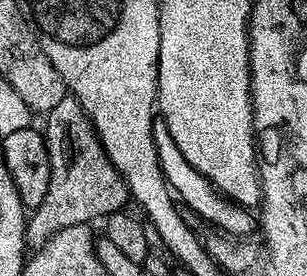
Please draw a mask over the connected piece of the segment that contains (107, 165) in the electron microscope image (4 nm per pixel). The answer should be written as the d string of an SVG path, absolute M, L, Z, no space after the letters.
M62 99L60 105L45 112L44 119L50 180L44 201L33 208L26 221L26 246L30 249L43 247L60 229L90 225L93 219L105 220L107 215L115 215L127 206L125 203L131 202L126 182L102 150L102 142L77 99Z

